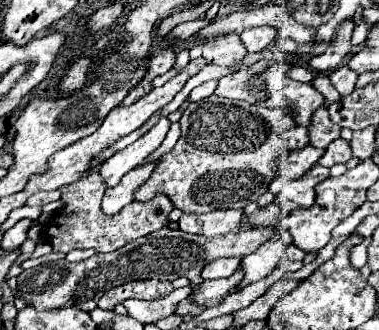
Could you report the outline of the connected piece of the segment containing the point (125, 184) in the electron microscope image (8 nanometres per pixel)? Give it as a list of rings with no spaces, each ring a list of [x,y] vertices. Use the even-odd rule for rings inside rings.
[[[153,160],[153,162],[147,162],[147,164],[141,164],[141,166],[135,166],[133,170],[129,170],[121,182],[113,188],[107,188],[105,194],[103,194],[103,202],[101,202],[101,208],[105,214],[117,214],[123,206],[127,206],[129,202],[133,202],[133,194],[137,192],[137,188],[141,184],[145,184],[145,180],[151,176],[153,168],[159,164],[159,160]]]

